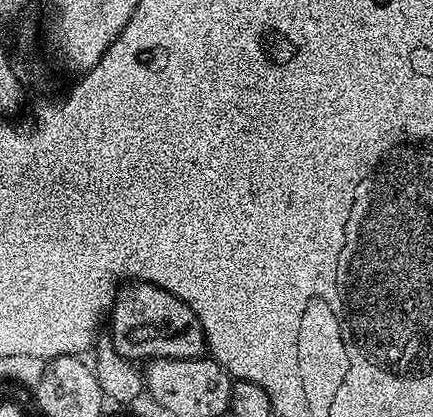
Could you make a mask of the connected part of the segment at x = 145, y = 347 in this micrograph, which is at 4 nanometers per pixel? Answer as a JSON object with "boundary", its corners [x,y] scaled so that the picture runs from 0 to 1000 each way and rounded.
{"boundary":[[[305,674],[303,686],[293,686],[284,698],[268,703],[261,715],[256,743],[256,791],[252,808],[261,835],[277,849],[300,863],[346,863],[353,859],[455,859],[478,839],[478,808],[464,787],[464,767],[409,710],[381,700],[367,686],[356,686],[351,676]]]}

